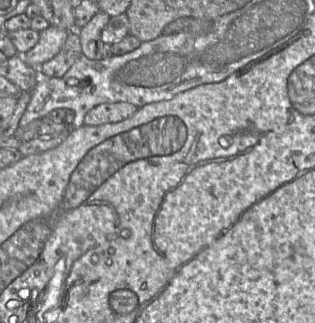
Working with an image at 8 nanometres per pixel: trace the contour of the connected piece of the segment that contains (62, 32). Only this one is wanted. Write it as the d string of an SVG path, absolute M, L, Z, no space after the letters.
M49 25L39 32L38 43L23 55L24 61L33 68L39 68L60 52L68 33L65 29Z

